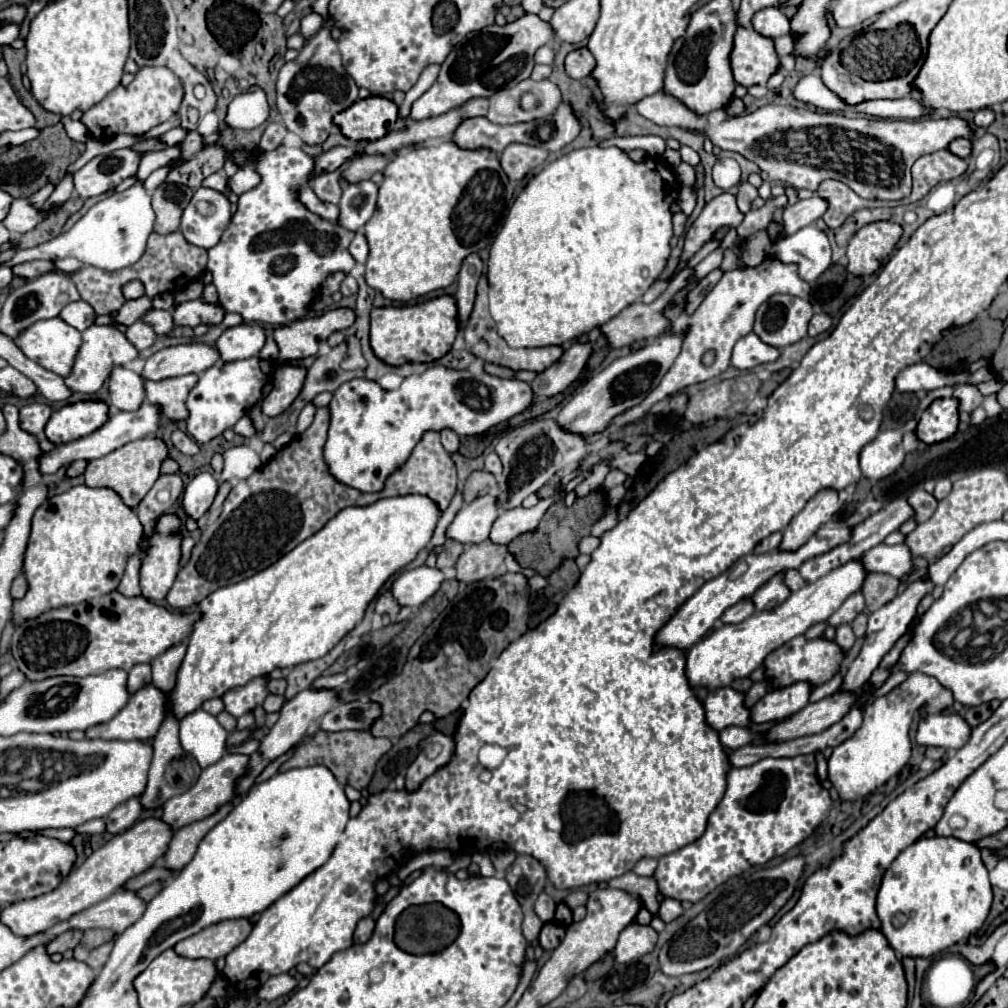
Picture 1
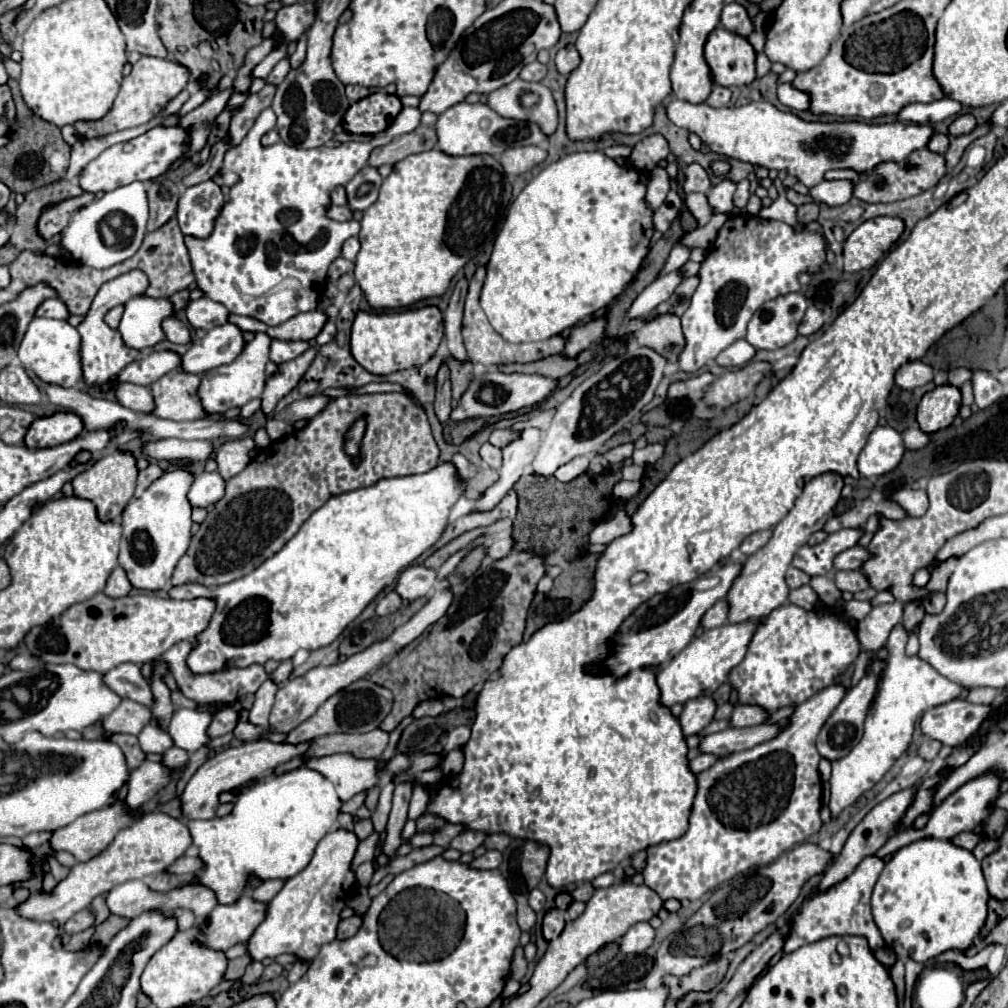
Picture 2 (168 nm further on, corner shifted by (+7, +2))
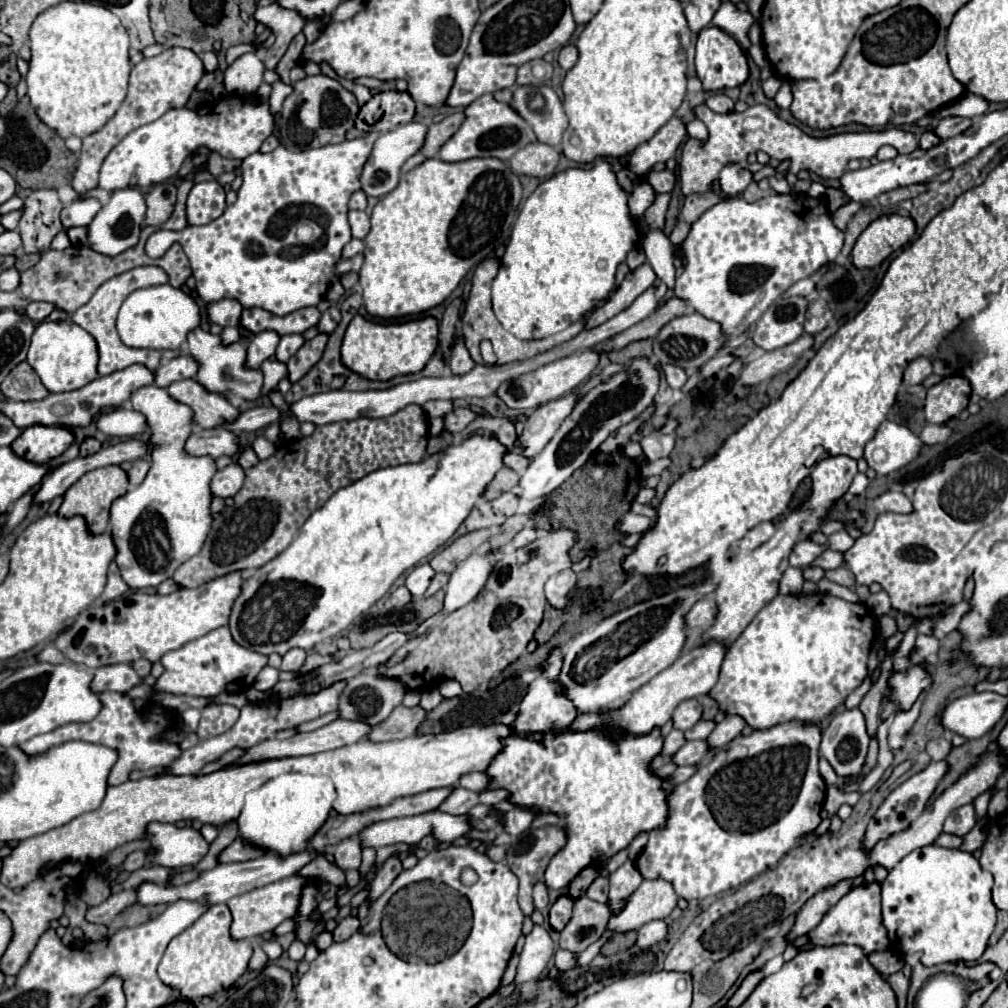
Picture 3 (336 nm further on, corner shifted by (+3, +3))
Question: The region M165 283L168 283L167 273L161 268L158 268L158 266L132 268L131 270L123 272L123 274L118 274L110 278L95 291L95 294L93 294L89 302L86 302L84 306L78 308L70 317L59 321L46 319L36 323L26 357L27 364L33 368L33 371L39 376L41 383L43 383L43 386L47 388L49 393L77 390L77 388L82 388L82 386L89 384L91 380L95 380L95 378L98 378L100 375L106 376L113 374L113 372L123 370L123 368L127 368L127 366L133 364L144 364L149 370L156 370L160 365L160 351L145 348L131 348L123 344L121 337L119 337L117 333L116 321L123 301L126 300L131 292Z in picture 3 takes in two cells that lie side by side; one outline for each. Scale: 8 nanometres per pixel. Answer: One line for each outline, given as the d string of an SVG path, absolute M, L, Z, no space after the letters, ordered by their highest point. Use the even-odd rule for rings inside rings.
M158 266L132 268L131 270L123 272L123 274L118 274L107 280L107 282L95 291L95 294L93 294L89 302L86 302L84 306L81 306L81 308L73 312L73 315L70 315L70 319L73 320L75 324L81 326L83 330L89 332L89 334L95 338L98 348L97 372L101 376L113 374L113 372L123 370L123 368L127 368L127 366L133 364L144 364L146 368L152 371L156 370L160 365L160 351L145 348L131 348L123 344L121 337L119 337L117 333L116 321L123 301L126 300L131 292L165 283L168 283L167 273L161 268L158 268Z
M48 319L36 323L31 337L26 362L33 368L49 393L69 392L82 388L98 378L98 348L95 338L73 320L59 321Z

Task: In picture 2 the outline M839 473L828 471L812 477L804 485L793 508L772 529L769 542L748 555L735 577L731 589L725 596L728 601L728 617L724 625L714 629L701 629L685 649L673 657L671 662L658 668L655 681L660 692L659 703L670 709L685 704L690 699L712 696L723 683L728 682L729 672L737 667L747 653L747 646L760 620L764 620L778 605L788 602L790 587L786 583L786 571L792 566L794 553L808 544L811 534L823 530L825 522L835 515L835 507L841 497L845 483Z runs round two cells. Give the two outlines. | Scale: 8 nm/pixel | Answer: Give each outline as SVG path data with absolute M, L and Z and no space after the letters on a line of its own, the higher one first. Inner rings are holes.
M832 471L812 477L804 485L793 508L772 529L769 542L753 555L748 555L741 566L741 572L735 577L731 589L725 596L729 605L727 617L729 623L764 620L764 617L778 605L788 602L790 587L786 583L786 571L792 566L794 553L802 545L808 544L811 534L823 530L825 522L835 515L835 507L842 499L841 491L845 485L843 479L842 475Z
M744 621L737 624L726 622L714 629L701 629L671 662L658 668L655 681L660 692L659 703L673 709L675 703L680 706L690 699L712 696L719 686L728 682L731 669L737 667L745 658L747 646L752 640L758 622Z

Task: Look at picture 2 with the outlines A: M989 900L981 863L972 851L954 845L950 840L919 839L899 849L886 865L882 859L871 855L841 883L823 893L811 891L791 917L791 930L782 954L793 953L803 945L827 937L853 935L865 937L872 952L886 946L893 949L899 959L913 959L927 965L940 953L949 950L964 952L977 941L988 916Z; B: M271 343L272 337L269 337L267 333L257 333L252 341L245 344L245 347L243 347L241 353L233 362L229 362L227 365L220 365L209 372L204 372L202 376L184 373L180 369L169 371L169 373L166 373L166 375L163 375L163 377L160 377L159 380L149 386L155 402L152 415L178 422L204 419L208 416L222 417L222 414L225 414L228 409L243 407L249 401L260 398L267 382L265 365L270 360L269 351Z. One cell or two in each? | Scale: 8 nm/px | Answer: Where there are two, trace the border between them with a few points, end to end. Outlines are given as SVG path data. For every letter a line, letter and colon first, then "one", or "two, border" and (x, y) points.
A: two, border (884, 865), (872, 889), (870, 904), (874, 922), (886, 945)
B: two, border (202, 376), (197, 393), (202, 408), (208, 415)

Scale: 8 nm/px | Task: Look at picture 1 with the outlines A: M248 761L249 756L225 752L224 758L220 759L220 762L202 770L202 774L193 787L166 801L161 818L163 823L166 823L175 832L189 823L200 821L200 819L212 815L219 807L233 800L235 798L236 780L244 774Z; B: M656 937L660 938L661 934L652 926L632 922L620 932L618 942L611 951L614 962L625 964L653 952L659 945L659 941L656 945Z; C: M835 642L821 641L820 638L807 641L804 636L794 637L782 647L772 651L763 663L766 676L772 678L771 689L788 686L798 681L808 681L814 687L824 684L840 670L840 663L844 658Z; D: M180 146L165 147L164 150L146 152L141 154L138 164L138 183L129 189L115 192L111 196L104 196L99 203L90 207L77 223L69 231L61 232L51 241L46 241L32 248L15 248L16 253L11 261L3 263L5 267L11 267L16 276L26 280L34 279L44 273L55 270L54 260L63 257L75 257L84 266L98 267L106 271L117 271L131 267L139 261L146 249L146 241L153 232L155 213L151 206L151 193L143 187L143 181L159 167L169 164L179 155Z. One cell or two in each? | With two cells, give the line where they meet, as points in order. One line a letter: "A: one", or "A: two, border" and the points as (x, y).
A: one
B: one
C: one
D: two, border (53, 260), (36, 259), (22, 262), (12, 268)

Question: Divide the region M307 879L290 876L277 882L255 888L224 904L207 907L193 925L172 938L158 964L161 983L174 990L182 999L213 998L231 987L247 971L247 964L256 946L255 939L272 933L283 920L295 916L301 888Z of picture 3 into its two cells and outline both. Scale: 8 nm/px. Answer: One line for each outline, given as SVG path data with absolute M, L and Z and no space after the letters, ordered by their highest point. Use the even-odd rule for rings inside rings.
M294 875L229 899L226 905L232 919L230 925L231 938L233 940L252 939L255 941L258 936L272 933L274 928L279 926L283 920L295 916L301 888L306 884L306 881L307 879Z
M226 903L207 907L193 925L172 938L158 964L161 983L182 999L213 998L231 987L247 971L256 946L254 940L233 940L230 935L231 914Z

